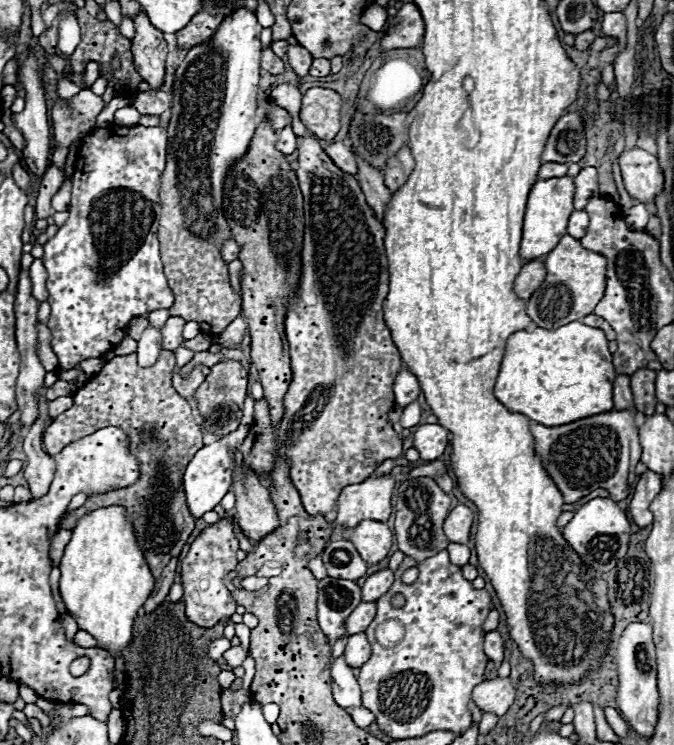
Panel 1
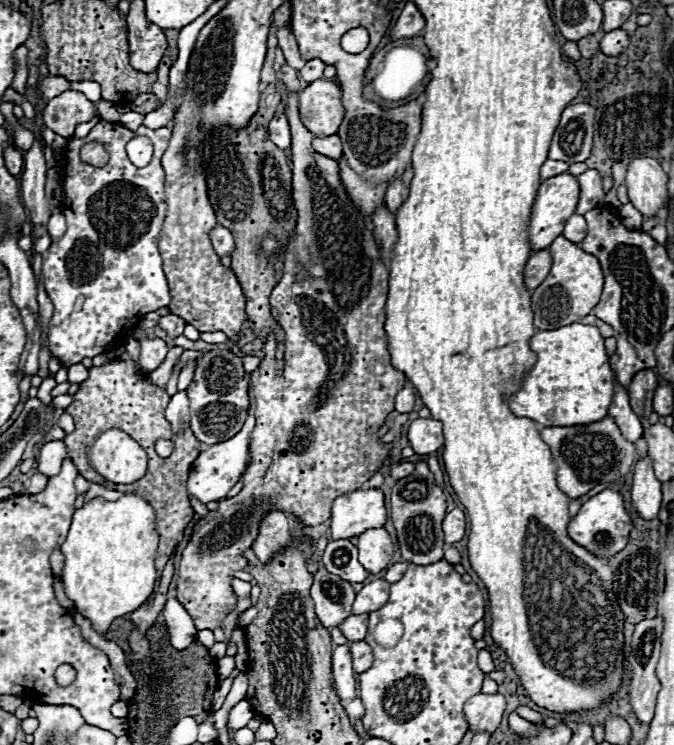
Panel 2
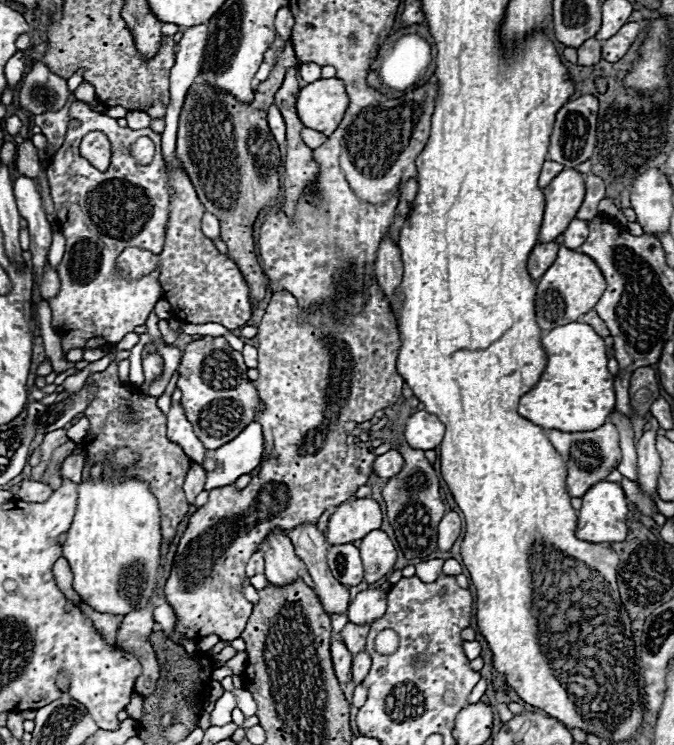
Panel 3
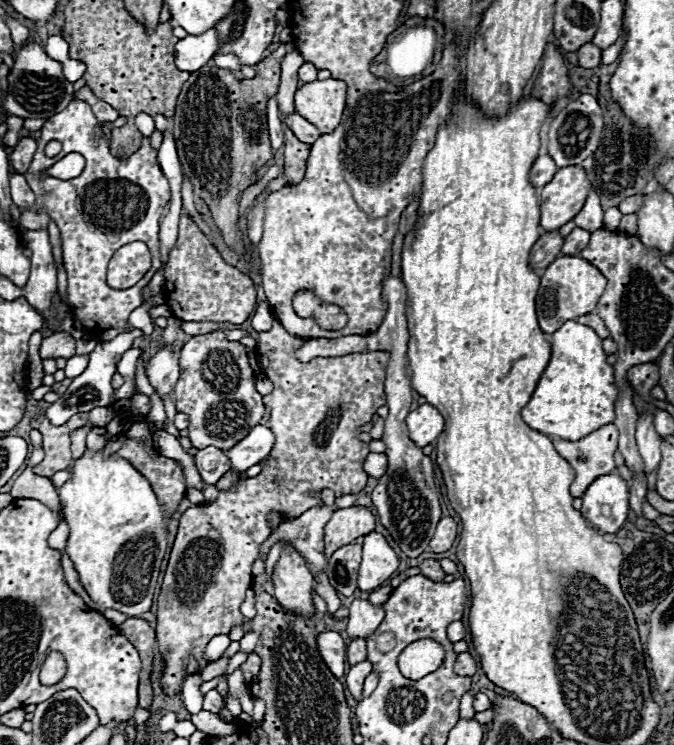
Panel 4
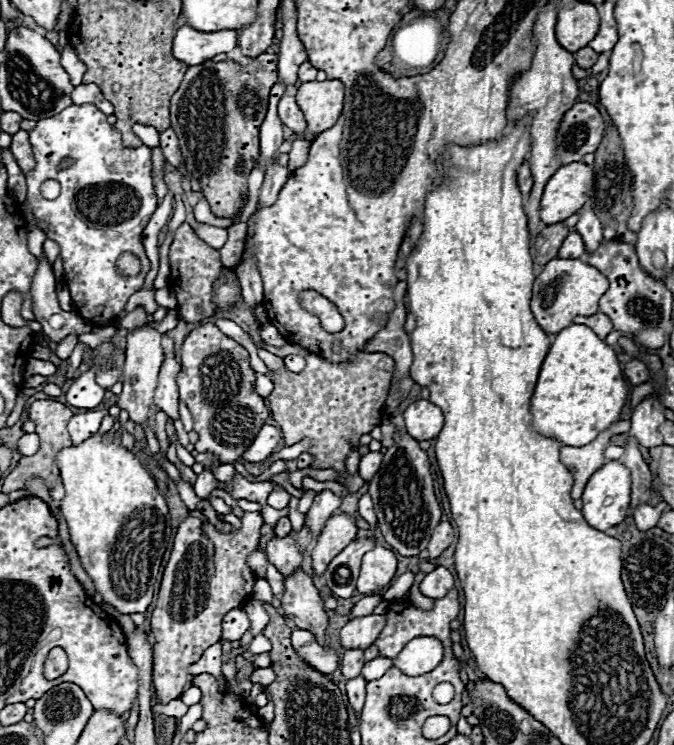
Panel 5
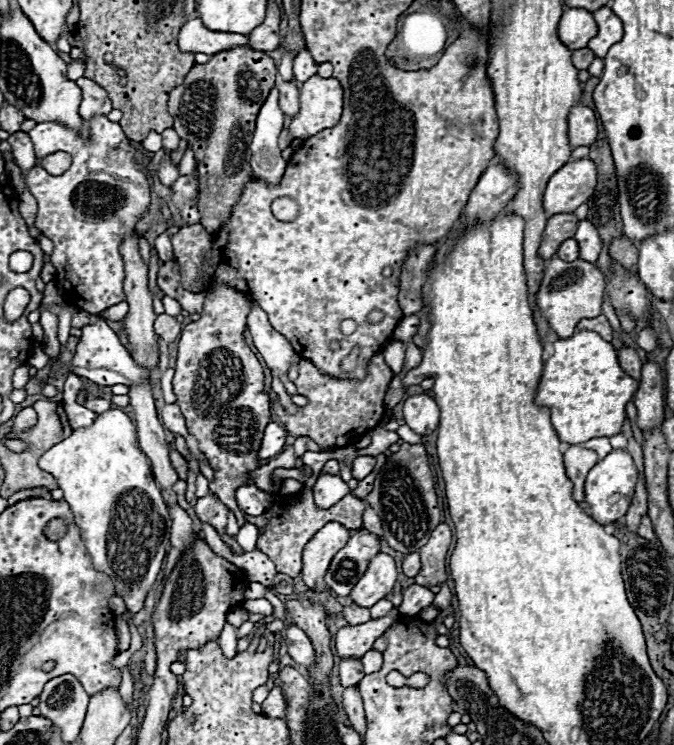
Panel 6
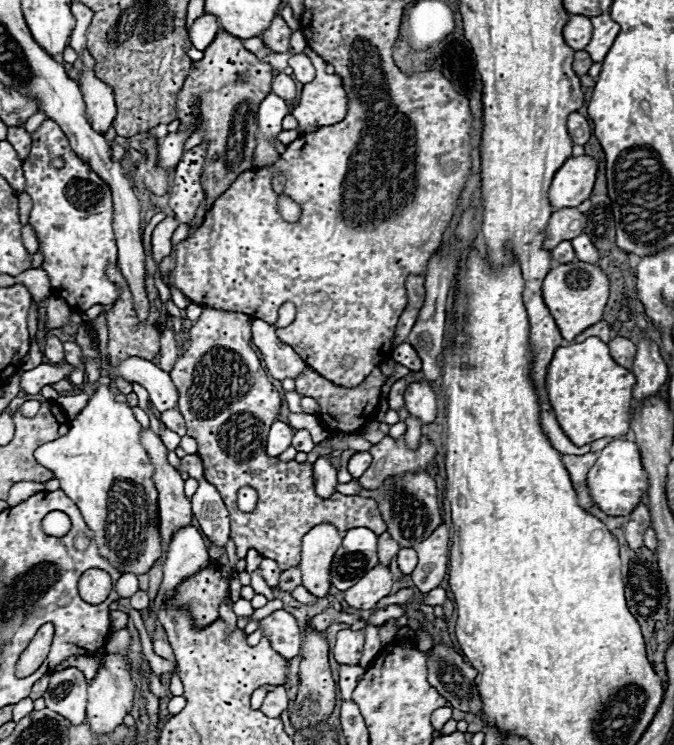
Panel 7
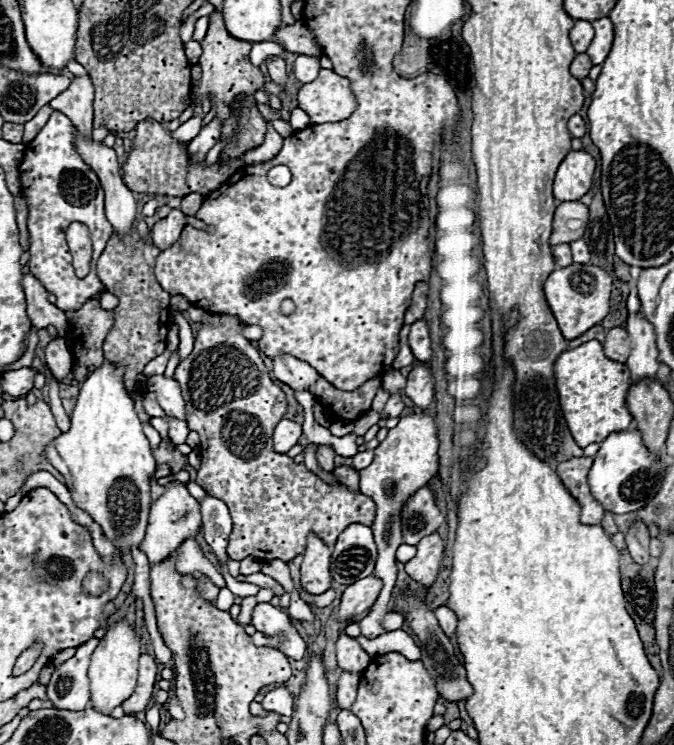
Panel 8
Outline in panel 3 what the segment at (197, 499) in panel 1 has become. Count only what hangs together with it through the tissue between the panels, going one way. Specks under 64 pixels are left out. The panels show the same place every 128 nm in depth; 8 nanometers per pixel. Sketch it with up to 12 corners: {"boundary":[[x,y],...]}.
{"boundary":[[250,422],[212,452],[204,490],[234,484],[260,464],[262,426]]}

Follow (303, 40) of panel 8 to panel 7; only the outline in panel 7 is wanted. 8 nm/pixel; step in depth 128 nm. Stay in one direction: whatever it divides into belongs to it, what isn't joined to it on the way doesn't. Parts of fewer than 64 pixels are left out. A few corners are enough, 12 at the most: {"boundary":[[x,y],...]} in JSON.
{"boundary":[[276,14],[260,34],[272,52],[288,52],[292,30]]}

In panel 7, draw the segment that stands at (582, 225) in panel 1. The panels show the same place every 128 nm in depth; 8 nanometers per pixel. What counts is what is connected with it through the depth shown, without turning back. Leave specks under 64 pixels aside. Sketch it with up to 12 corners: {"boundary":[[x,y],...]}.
{"boundary":[[560,242],[552,250],[552,258],[558,264],[574,260],[572,244]]}

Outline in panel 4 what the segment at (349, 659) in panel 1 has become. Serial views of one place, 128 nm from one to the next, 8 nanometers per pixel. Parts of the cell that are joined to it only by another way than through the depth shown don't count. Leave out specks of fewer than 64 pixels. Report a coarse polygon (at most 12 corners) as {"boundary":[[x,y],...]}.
{"boundary":[[368,660],[358,662],[346,676],[348,690],[360,700],[364,678],[372,672]]}

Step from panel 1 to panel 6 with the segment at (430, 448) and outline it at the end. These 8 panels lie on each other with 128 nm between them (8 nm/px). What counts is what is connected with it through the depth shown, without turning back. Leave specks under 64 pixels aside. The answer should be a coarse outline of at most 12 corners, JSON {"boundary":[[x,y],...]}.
{"boundary":[[428,394],[404,402],[404,420],[420,436],[432,434],[440,410]]}

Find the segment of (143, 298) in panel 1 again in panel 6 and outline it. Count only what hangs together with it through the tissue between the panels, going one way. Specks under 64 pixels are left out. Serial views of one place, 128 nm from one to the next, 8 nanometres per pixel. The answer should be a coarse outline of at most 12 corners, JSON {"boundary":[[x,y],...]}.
{"boundary":[[106,116],[28,132],[60,176],[26,184],[64,300],[126,300],[120,244],[150,206],[148,158]]}

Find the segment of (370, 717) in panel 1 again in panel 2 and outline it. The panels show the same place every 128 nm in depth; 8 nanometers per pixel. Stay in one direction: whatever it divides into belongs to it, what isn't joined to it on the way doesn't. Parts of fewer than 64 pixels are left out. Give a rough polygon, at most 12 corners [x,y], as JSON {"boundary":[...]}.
{"boundary":[[360,698],[344,706],[350,718],[360,720],[366,712]]}

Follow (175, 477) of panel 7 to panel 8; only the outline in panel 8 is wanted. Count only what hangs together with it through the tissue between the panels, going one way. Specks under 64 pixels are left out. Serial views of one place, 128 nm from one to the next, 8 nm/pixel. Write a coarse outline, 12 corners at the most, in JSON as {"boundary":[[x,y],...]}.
{"boundary":[[164,484],[140,550],[160,564],[196,536],[200,504],[184,484]]}

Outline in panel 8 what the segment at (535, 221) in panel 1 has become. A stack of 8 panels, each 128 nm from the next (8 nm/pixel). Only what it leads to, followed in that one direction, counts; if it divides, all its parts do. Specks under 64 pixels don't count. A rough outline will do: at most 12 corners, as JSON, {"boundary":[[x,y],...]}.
{"boundary":[[570,152],[554,178],[554,198],[574,202],[588,194],[596,162]]}

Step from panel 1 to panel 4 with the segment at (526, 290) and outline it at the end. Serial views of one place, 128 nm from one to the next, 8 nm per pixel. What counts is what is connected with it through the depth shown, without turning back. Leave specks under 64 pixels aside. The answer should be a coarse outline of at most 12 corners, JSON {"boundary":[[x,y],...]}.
{"boundary":[[558,230],[538,238],[530,252],[532,270],[544,270],[562,248]]}

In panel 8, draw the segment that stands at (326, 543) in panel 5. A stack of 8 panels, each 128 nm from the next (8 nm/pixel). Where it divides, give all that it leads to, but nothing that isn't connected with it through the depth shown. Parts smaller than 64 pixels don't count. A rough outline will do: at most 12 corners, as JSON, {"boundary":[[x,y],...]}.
{"boundary":[[310,534],[300,568],[306,592],[332,584],[332,546]]}

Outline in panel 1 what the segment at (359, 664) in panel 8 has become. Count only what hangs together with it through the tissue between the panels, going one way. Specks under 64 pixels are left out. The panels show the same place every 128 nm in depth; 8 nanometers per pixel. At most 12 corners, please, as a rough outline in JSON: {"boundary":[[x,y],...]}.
{"boundary":[[390,568],[374,572],[362,586],[362,600],[378,600],[394,582]]}

